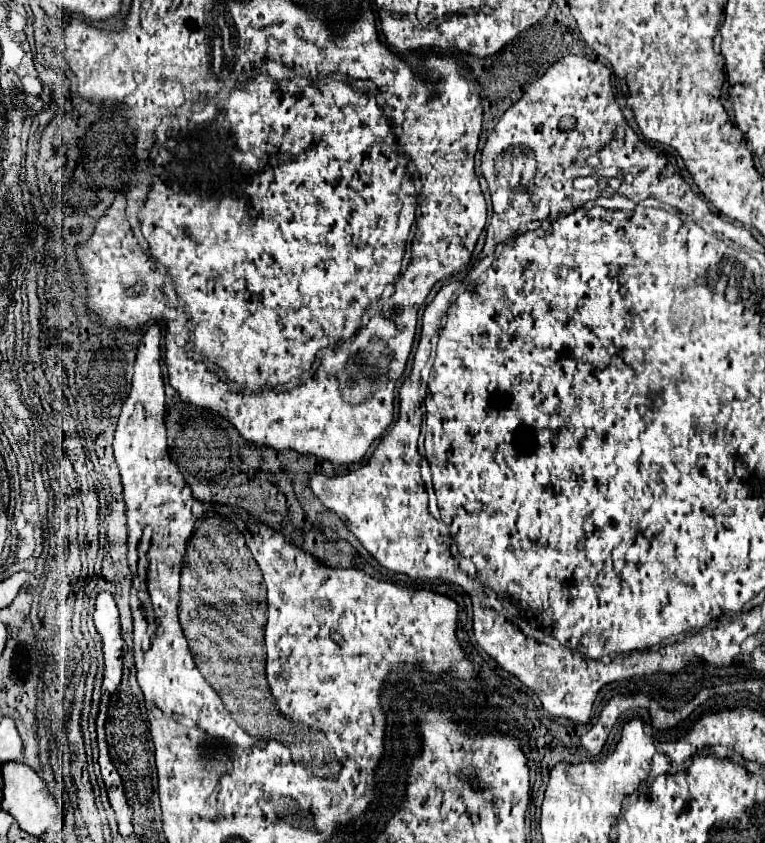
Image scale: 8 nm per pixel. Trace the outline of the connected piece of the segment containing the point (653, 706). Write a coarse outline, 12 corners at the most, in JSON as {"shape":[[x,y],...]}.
{"shape":[[654,698],[648,702],[652,726],[668,730],[678,724],[678,708],[666,710]]}

